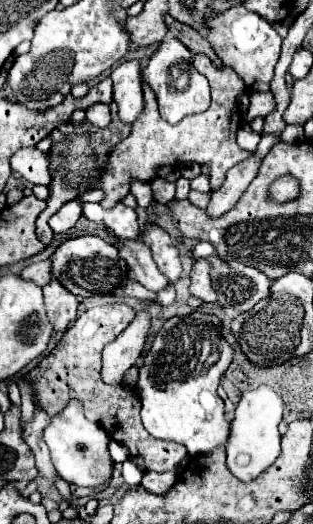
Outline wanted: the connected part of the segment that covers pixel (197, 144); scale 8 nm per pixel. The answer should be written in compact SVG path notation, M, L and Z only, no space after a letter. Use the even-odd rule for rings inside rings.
M196 54L194 56L194 66L210 82L212 104L206 112L186 116L176 126L170 126L166 120L160 118L158 106L152 104L157 103L156 95L152 88L148 86L148 82L142 80L146 112L140 116L140 120L132 128L130 136L126 140L122 140L120 144L116 144L116 148L110 152L108 170L102 174L102 180L98 184L94 184L94 188L102 188L106 192L106 196L102 200L102 204L106 208L114 206L116 200L120 200L128 194L132 180L152 182L158 176L158 170L164 168L164 166L176 166L178 168L178 166L186 166L190 162L208 164L210 166L210 176L212 176L212 190L218 190L224 184L226 172L234 164L238 164L238 162L242 162L244 158L250 156L250 152L240 150L238 144L236 144L236 132L242 124L236 98L238 98L240 92L246 90L242 78L238 78L238 74L228 66L216 68L206 54Z

